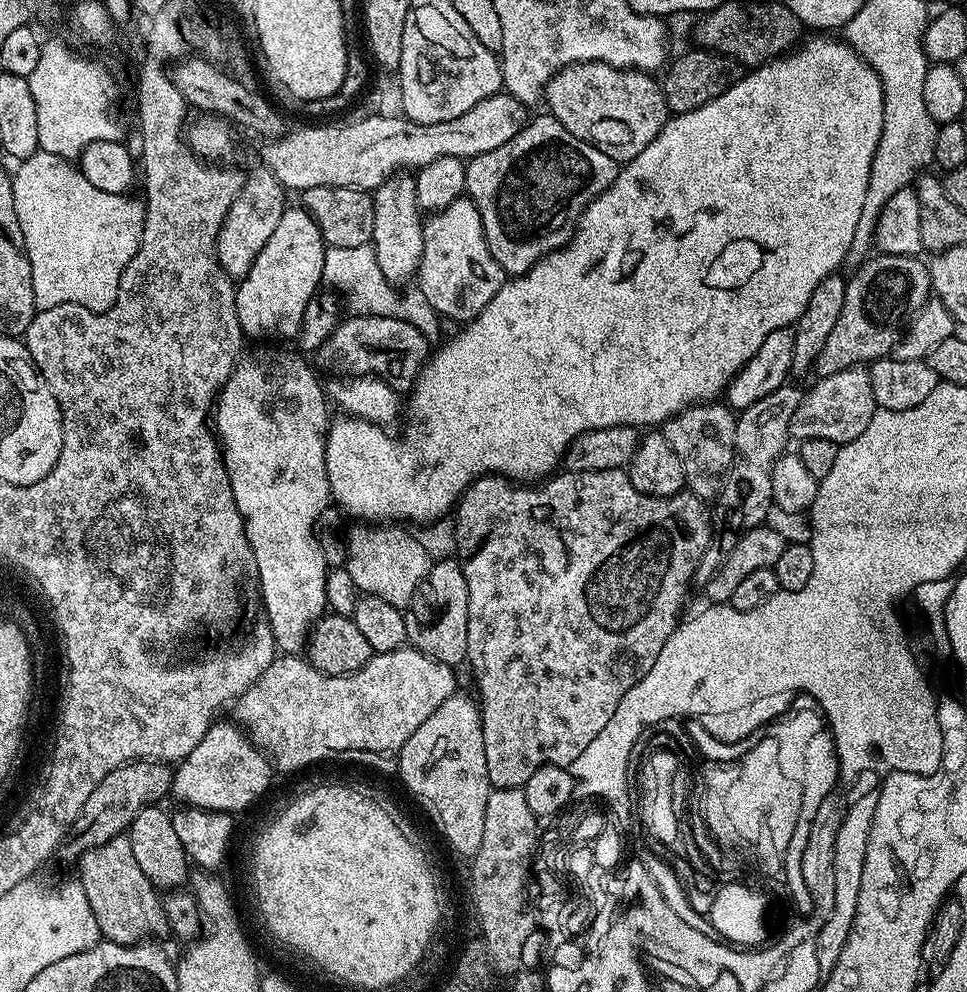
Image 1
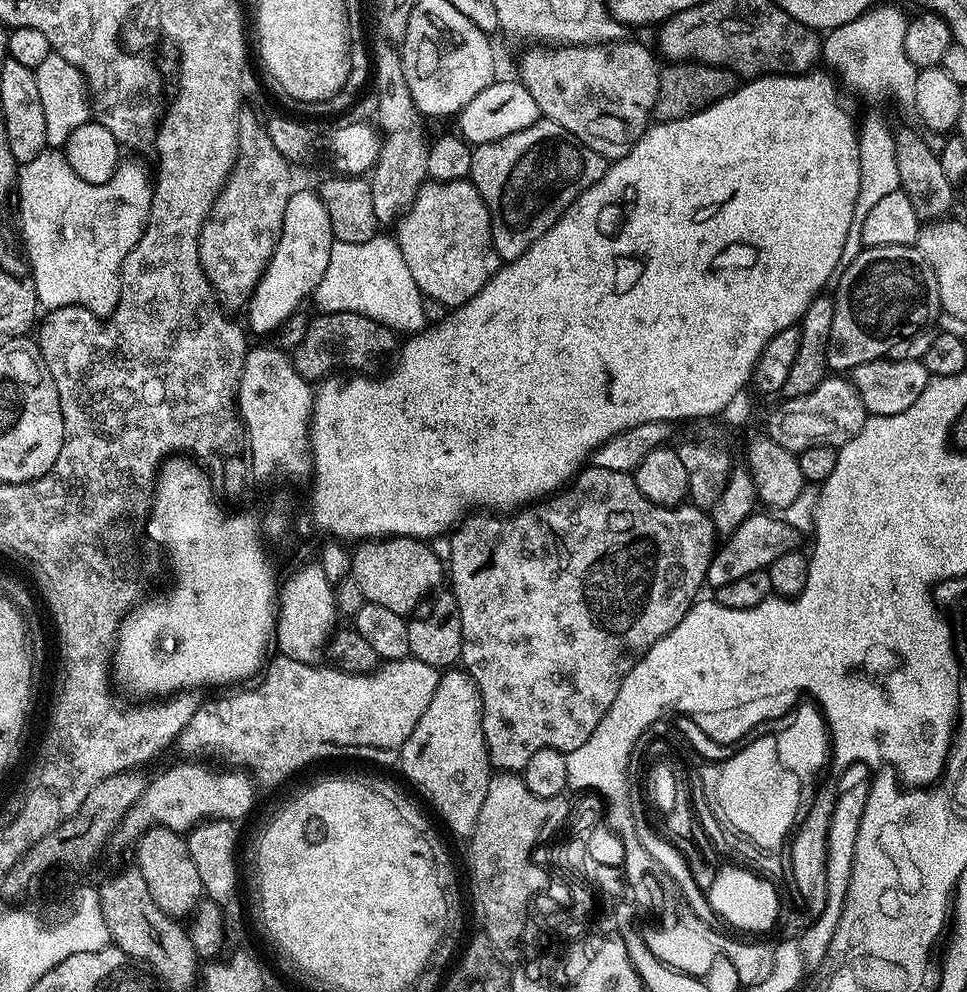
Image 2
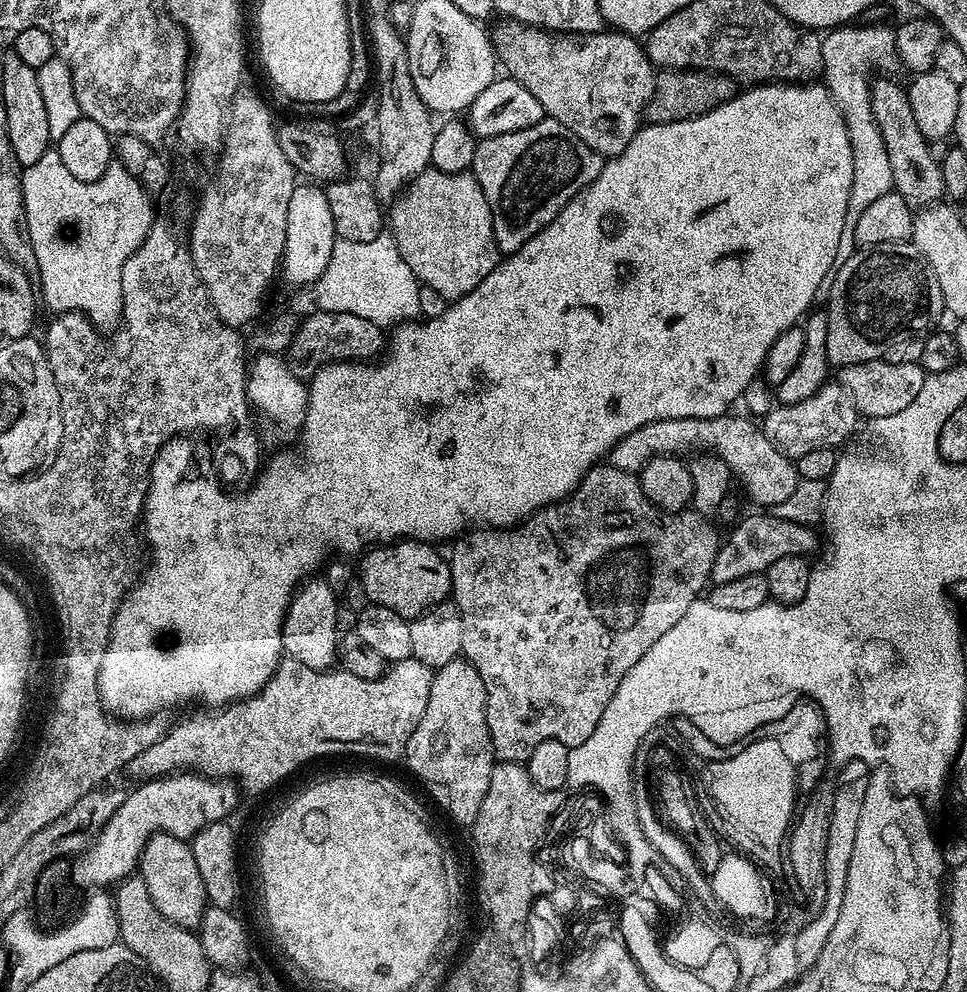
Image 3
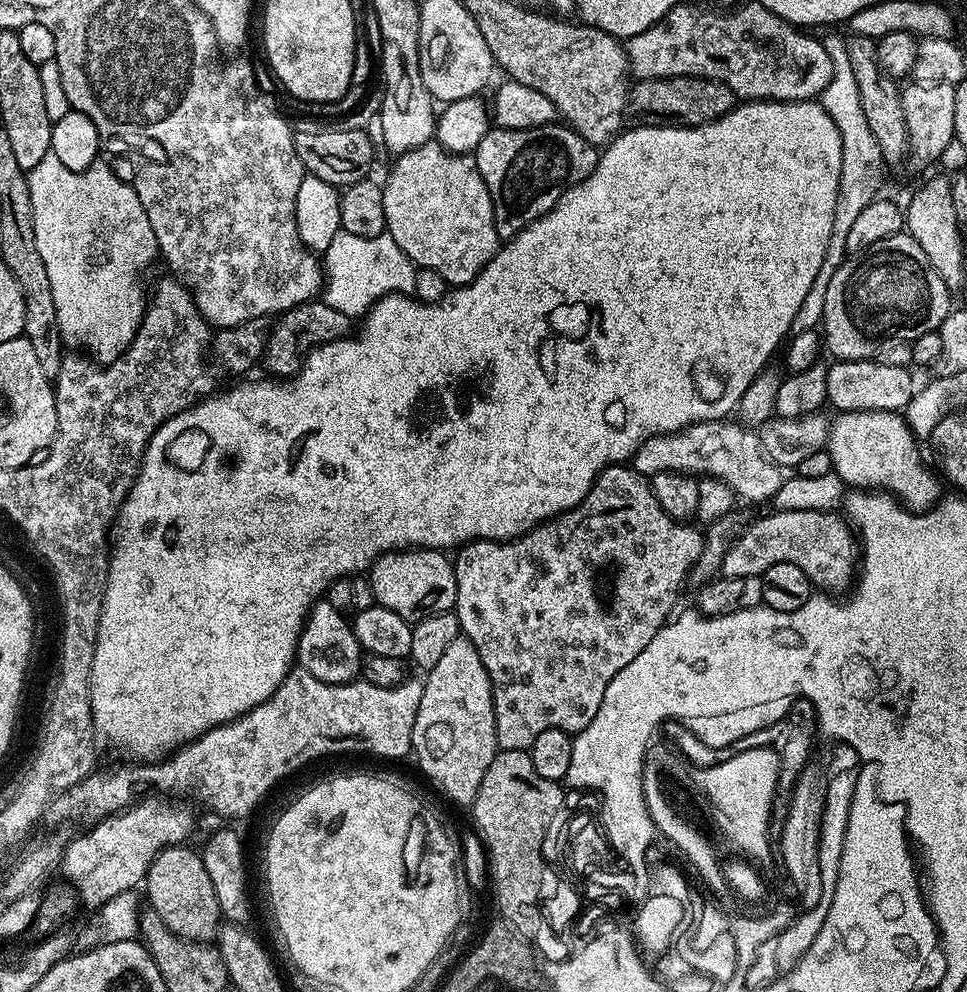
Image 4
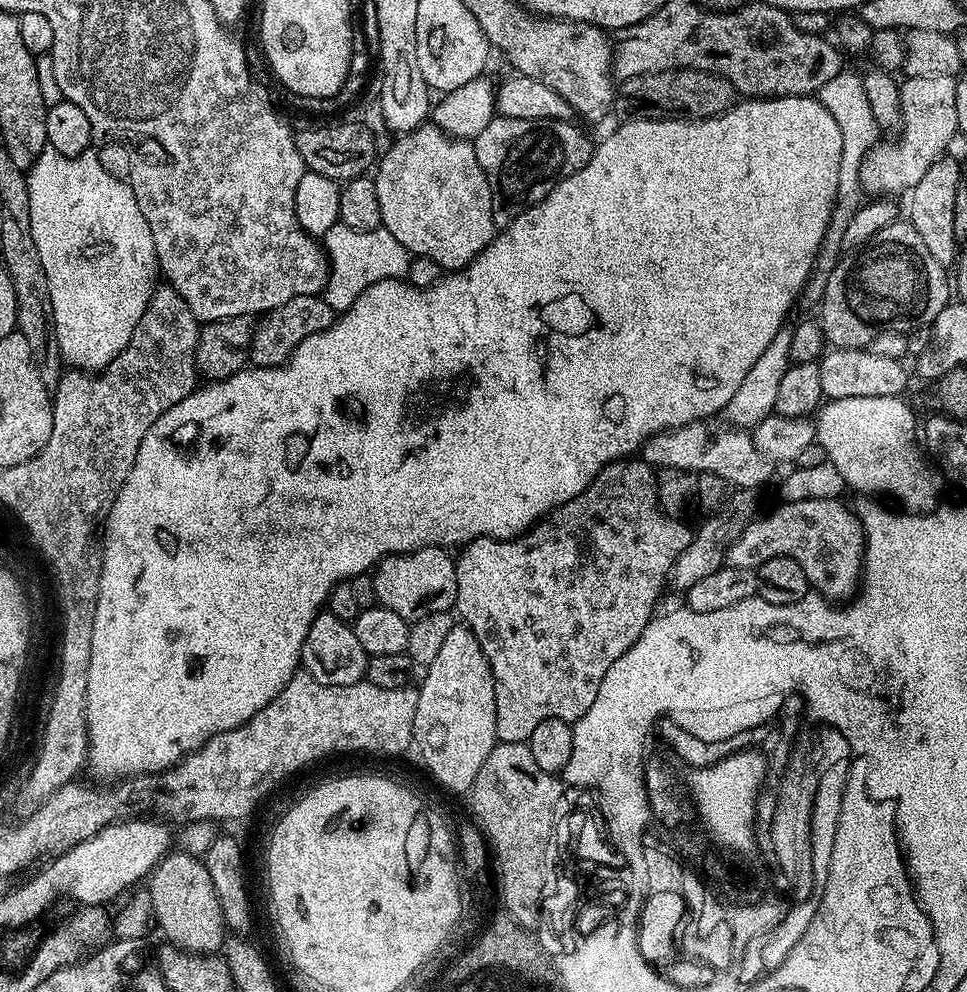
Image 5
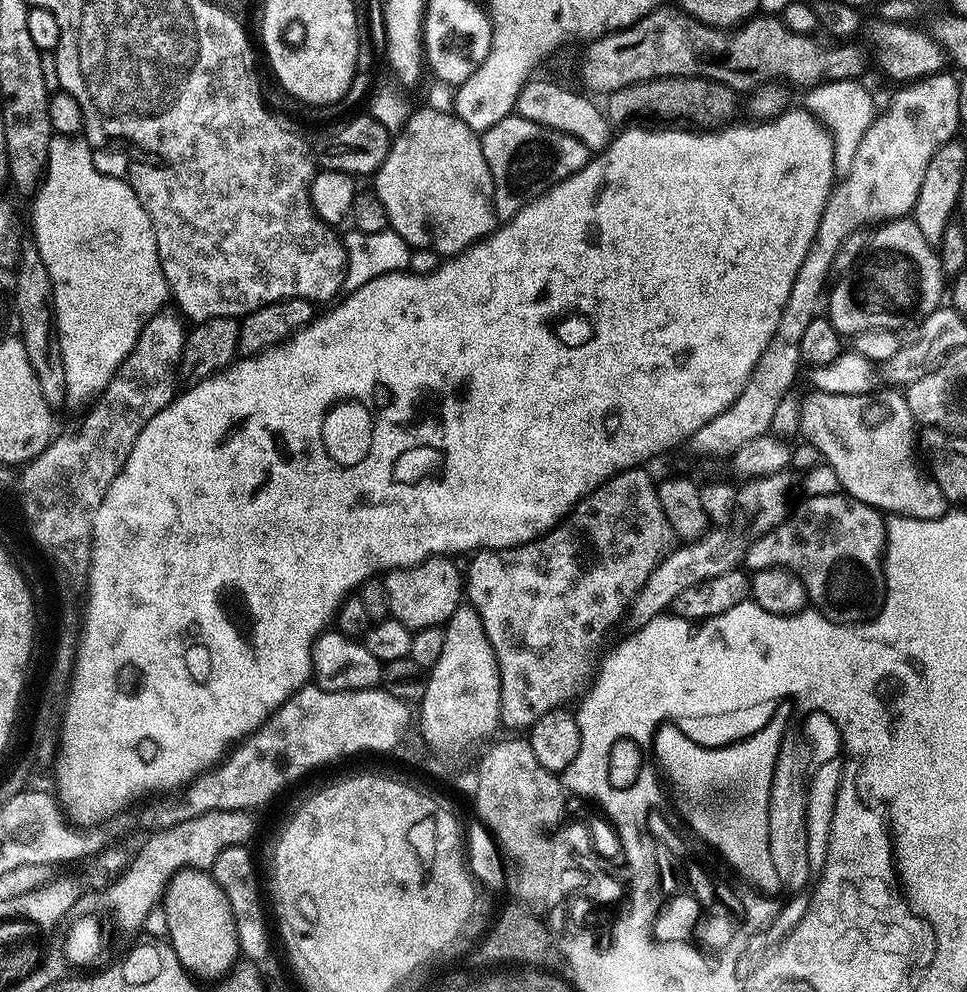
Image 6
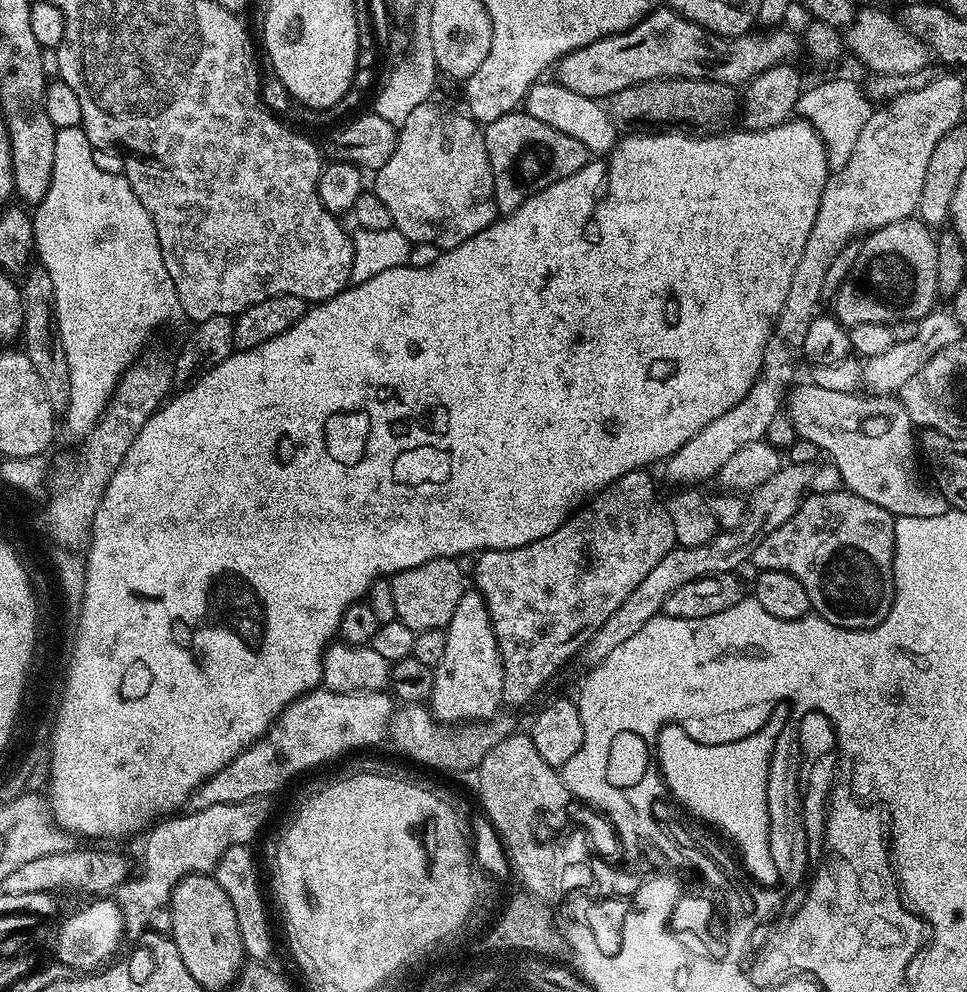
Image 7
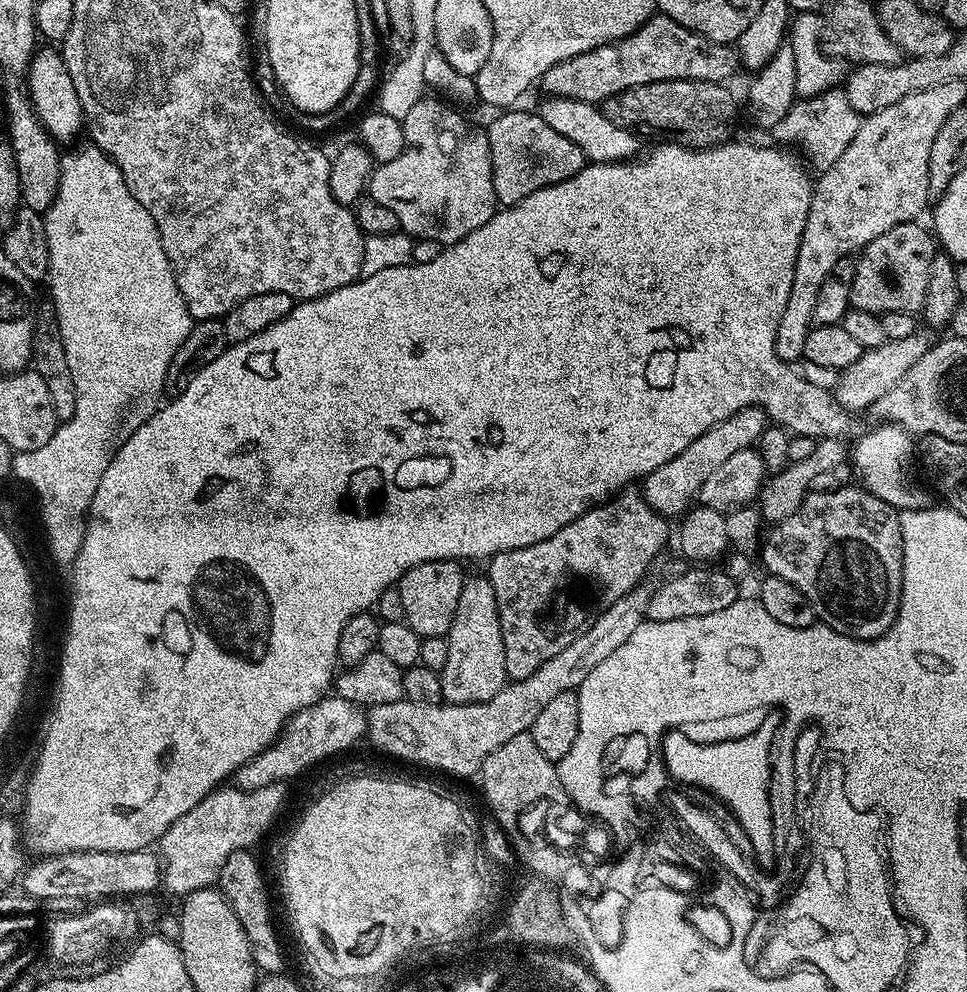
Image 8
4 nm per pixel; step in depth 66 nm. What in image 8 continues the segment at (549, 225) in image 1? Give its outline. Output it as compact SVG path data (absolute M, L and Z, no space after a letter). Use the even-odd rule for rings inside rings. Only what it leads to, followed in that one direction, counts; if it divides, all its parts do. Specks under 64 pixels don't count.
M504 110L492 125L487 125L488 145L492 159L492 181L494 194L501 205L522 202L534 190L542 190L546 186L554 186L558 182L566 182L566 178L574 178L584 169L586 163L582 150L566 138L566 134L558 134L546 126L546 122L535 111L516 112Z

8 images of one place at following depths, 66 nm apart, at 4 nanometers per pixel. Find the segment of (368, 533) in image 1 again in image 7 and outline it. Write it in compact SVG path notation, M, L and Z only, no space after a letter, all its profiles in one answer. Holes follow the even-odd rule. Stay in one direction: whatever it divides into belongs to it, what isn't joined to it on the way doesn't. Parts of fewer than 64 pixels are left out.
M443 556L430 562L422 562L422 566L414 566L410 570L402 570L391 577L394 594L394 610L396 619L403 622L411 632L445 629L454 618L454 609L462 602L466 585L464 572L455 559Z

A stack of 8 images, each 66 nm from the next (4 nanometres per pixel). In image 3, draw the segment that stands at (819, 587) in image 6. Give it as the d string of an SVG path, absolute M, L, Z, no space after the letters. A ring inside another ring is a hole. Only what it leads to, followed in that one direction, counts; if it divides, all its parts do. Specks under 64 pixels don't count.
M769 514L760 515L763 516L746 517L721 543L718 554L714 558L710 577L713 585L746 578L746 574L763 574L767 568L774 566L774 562L778 562L778 558L807 557L808 552L815 550L817 532L815 527L784 521L782 518L776 518Z

